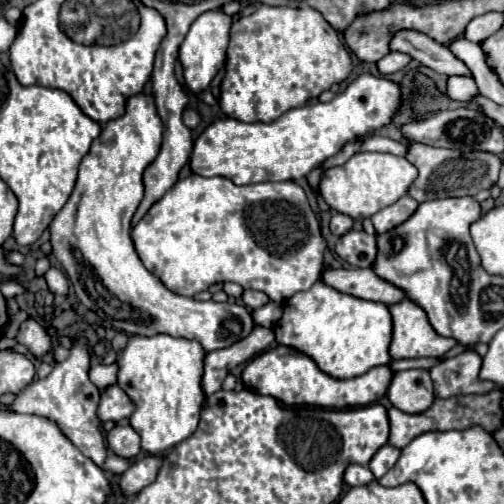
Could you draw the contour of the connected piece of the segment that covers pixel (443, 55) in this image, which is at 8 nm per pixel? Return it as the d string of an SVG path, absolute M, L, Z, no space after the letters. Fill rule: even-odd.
M415 29L395 31L395 35L389 41L389 49L407 53L437 73L469 75L469 69L463 65L463 61L459 61L445 45L431 41L431 37L415 31Z

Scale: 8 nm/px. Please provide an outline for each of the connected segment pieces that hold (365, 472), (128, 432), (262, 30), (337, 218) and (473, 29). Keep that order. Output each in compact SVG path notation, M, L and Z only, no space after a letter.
M351 463L347 469L345 469L345 483L349 485L349 487L353 487L353 485L367 485L369 481L373 481L375 477L373 477L373 473L369 471L369 467L367 465L357 465L357 463Z
M117 425L107 433L107 445L115 455L121 457L137 457L141 453L141 441L139 435L135 433L135 429L131 429L129 425Z
M261 5L253 15L237 19L231 27L225 77L221 81L221 109L227 117L245 123L253 123L253 121L271 123L285 111L307 105L309 99L319 97L323 91L331 89L333 83L345 81L351 71L353 71L353 63L343 41L317 9Z
M333 213L333 215L331 215L329 229L331 229L333 235L339 237L339 235L347 233L347 231L351 229L351 225L353 225L353 219L351 219L349 215L343 215L343 213Z
M483 13L483 17L475 17L467 29L465 29L465 39L481 43L483 39L487 39L489 35L493 35L499 27L503 25L503 13Z

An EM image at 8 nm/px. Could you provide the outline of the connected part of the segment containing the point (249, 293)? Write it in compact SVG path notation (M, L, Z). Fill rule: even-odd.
M245 289L243 295L241 295L241 301L249 307L249 309L257 309L257 307L263 307L269 297L263 293L263 291L255 291L255 289Z

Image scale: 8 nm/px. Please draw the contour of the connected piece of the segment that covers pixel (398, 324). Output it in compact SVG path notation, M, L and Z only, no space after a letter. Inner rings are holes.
M407 297L389 307L393 317L393 339L389 355L393 359L415 359L415 357L441 357L457 345L455 339L447 339L435 333L427 315Z

